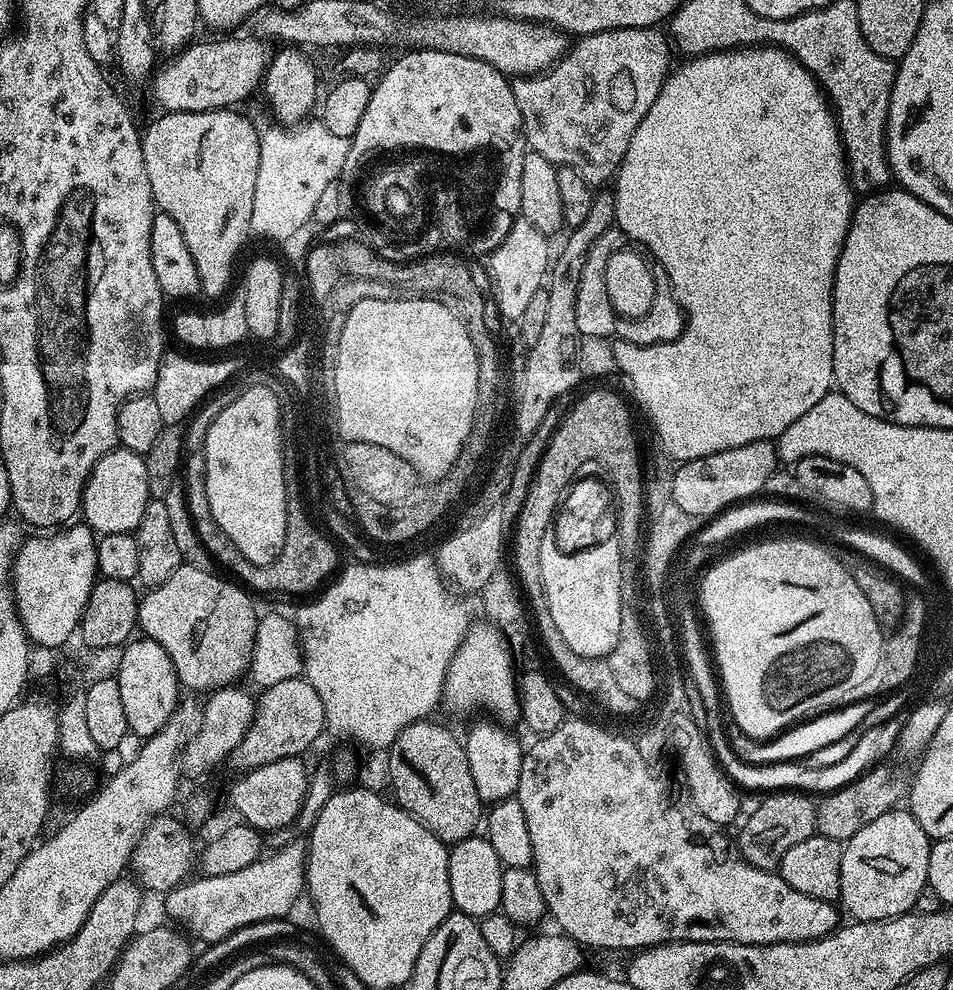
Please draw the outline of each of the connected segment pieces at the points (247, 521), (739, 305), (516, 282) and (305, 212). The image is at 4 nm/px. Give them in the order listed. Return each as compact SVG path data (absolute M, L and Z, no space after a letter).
M251 384L245 392L238 394L238 398L234 398L234 402L230 402L230 406L226 406L226 410L222 410L222 414L218 414L218 418L214 418L210 430L204 436L206 494L210 497L210 510L214 514L214 522L218 522L222 534L226 534L226 538L230 538L230 542L234 542L234 546L238 546L240 553L246 558L250 558L250 562L255 564L268 564L272 562L272 556L276 556L276 552L280 554L280 540L284 542L284 527L286 527L284 488L280 488L280 448L276 448L276 400L272 400L272 397L274 397L272 391L264 392L264 388L258 387L257 384Z
M753 46L708 52L705 56L694 56L683 62L681 68L673 67L669 71L658 98L654 98L654 106L650 106L646 118L638 122L638 130L634 130L620 171L614 177L615 227L621 228L629 241L637 240L641 249L649 248L651 259L665 267L673 294L686 317L684 332L676 341L642 346L617 339L612 345L615 371L628 379L637 406L648 415L653 430L660 435L665 450L676 462L734 450L759 440L775 441L788 426L798 422L806 410L812 409L827 392L833 391L836 345L832 311L834 274L846 234L852 227L854 211L854 189L848 181L848 163L844 160L840 128L832 105L810 70L806 70L792 53L775 46Z
M523 218L513 219L508 224L506 238L487 257L488 276L492 279L492 292L496 295L496 308L512 322L519 322L526 310L526 305L545 287L550 276L550 252L548 256L549 237L526 222Z
M318 118L275 127L264 130L260 137L250 230L270 240L286 240L311 221L320 195L339 179L351 141L326 130Z

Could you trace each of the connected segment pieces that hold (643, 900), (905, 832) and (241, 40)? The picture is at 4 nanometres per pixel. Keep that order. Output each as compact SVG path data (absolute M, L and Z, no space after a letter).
M565 718L553 732L545 732L533 740L536 741L530 746L527 745L524 754L522 778L518 778L518 790L514 798L522 806L522 814L526 814L530 846L534 846L532 862L538 886L542 886L542 898L546 898L547 915L553 916L560 927L557 929L577 944L589 944L592 948L632 948L631 950L643 950L653 948L655 944L674 944L685 940L715 940L734 944L801 944L830 935L841 923L841 913L833 901L801 894L781 878L779 871L756 868L744 858L736 861L734 857L724 853L722 845L707 844L703 836L705 825L699 819L691 820L688 816L680 817L678 813L672 812L672 800L685 799L685 789L679 783L676 785L670 777L663 776L658 770L659 767L642 758L631 739L623 740L588 720Z
M893 810L882 814L882 818L874 818L874 822L864 824L844 844L842 854L842 890L839 903L844 904L843 911L849 912L853 921L889 920L902 916L915 909L918 894L928 887L928 867L930 866L930 837L918 826L912 813L907 810Z
M251 34L244 37L236 36L233 40L208 40L205 44L193 42L187 48L175 53L168 65L157 67L151 77L152 96L156 104L164 112L213 112L219 108L229 110L240 106L263 85L264 74L272 61L274 48L269 41Z

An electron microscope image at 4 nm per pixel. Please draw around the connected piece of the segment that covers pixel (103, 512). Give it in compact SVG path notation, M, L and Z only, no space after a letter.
M117 446L97 462L86 482L82 501L83 523L97 534L135 533L149 499L144 456Z

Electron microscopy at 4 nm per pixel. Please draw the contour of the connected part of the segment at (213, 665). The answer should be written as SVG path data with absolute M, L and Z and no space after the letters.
M184 562L178 570L174 570L174 574L170 574L170 578L166 578L166 582L157 588L147 589L140 600L139 631L170 654L170 662L174 662L176 676L185 689L193 688L196 692L208 694L217 688L235 685L239 681L236 679L249 671L258 611L252 605L253 597L239 583L228 580Z

